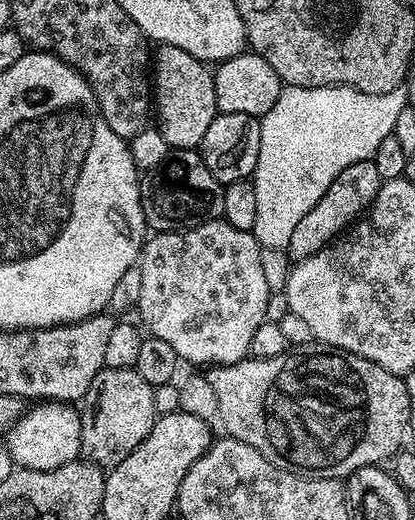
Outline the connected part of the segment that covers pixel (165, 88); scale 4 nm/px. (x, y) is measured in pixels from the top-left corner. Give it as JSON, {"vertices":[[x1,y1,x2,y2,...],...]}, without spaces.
{"vertices":[[157,46,154,70,150,75,150,95,154,100,154,123,169,148,190,151,199,148,210,121,217,115,213,72,200,60,190,57,186,49]]}

